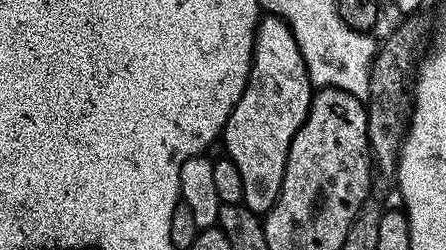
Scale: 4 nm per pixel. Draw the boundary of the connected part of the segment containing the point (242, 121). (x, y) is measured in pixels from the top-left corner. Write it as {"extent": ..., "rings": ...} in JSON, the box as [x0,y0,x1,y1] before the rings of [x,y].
{"extent":[220,16,311,214],"rings":[[[263,16],[254,32],[250,78],[220,134],[226,140],[225,156],[236,163],[244,182],[242,204],[256,214],[266,214],[280,195],[290,144],[308,115],[311,96],[308,67],[292,31],[282,18]]]}

